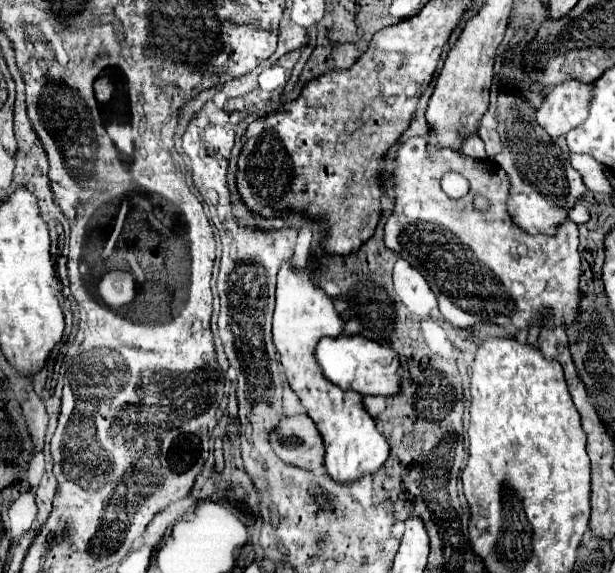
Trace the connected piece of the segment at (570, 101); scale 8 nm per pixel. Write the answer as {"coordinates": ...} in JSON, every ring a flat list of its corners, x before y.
{"coordinates":[[564,81,556,85,538,109,538,123,556,139,586,121,592,99,592,83]]}

